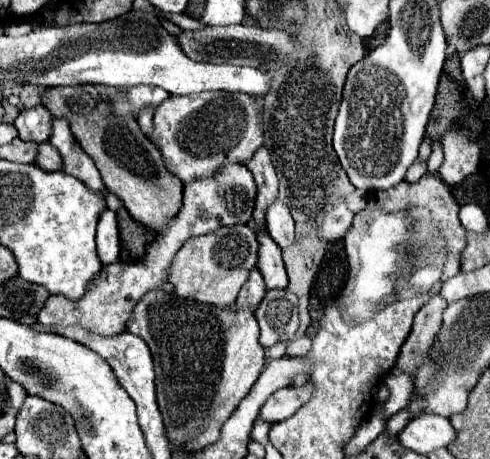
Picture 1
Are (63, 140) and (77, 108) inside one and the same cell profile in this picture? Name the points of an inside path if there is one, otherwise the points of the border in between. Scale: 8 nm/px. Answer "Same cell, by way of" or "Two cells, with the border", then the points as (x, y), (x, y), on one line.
Two cells, with the border (53, 117), (65, 118), (69, 122), (74, 138), (82, 147), (82, 150), (92, 158), (96, 168), (100, 171), (100, 176), (106, 185), (106, 189)

